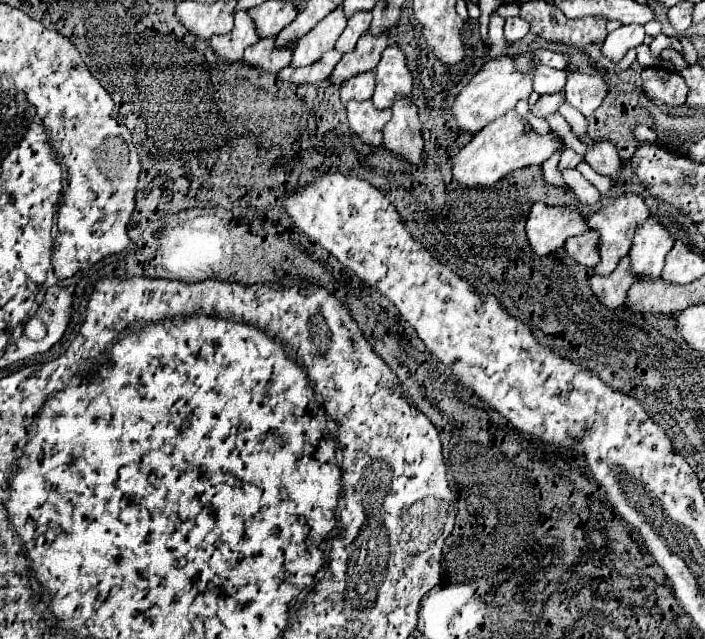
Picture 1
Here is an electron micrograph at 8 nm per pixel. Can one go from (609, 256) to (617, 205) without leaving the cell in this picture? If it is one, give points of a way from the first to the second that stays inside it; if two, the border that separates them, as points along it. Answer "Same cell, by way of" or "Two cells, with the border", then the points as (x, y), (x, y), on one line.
Same cell, by way of (612, 231)

